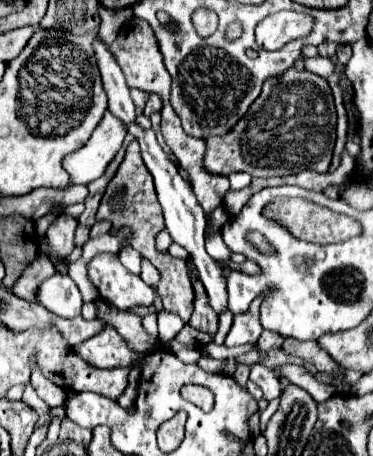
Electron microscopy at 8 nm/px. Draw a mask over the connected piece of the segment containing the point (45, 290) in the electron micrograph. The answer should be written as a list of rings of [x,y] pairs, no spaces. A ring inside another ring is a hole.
[[[55,273],[53,277],[45,279],[37,289],[35,297],[43,307],[59,317],[75,319],[77,315],[81,315],[83,299],[79,287],[67,273]]]

